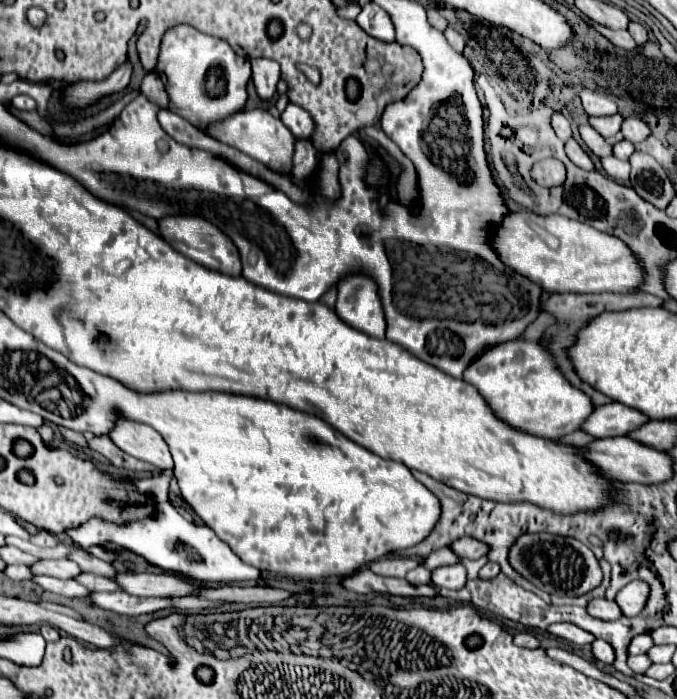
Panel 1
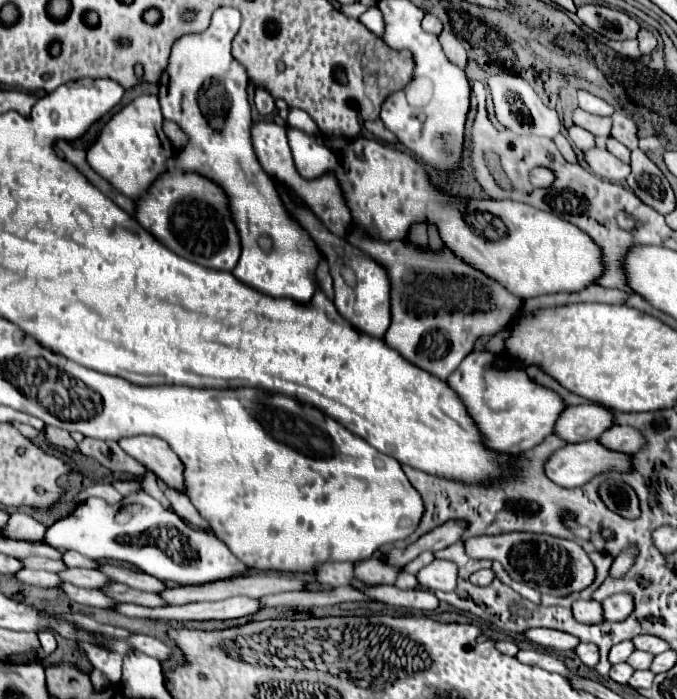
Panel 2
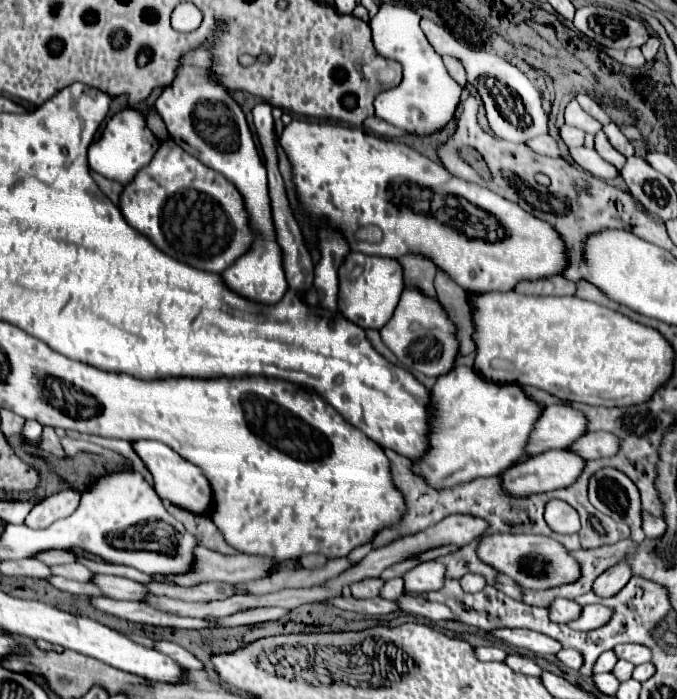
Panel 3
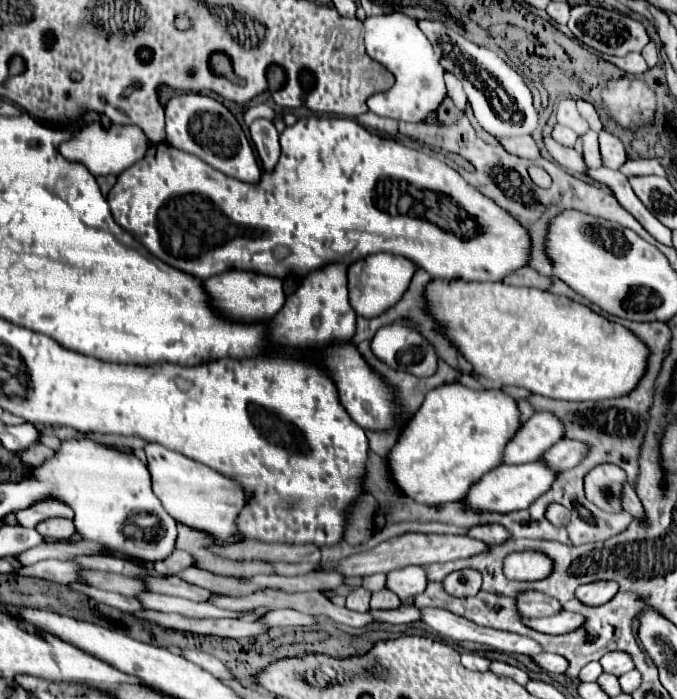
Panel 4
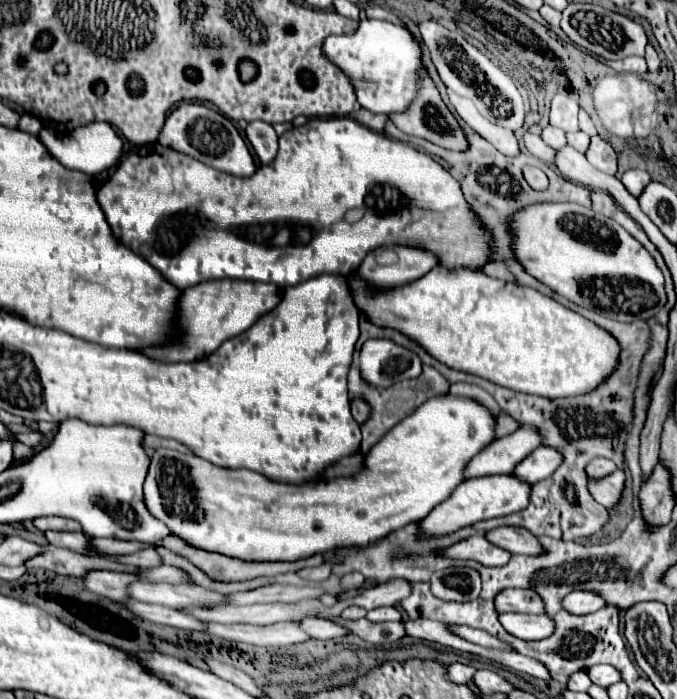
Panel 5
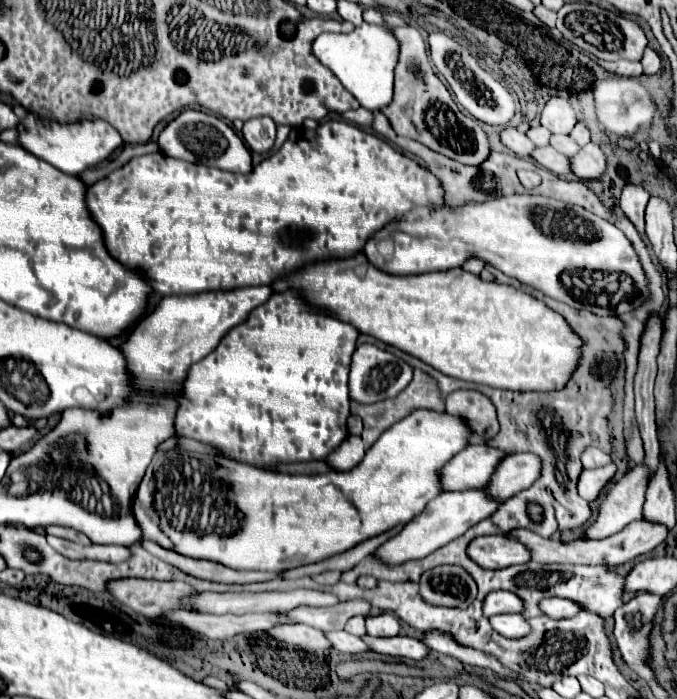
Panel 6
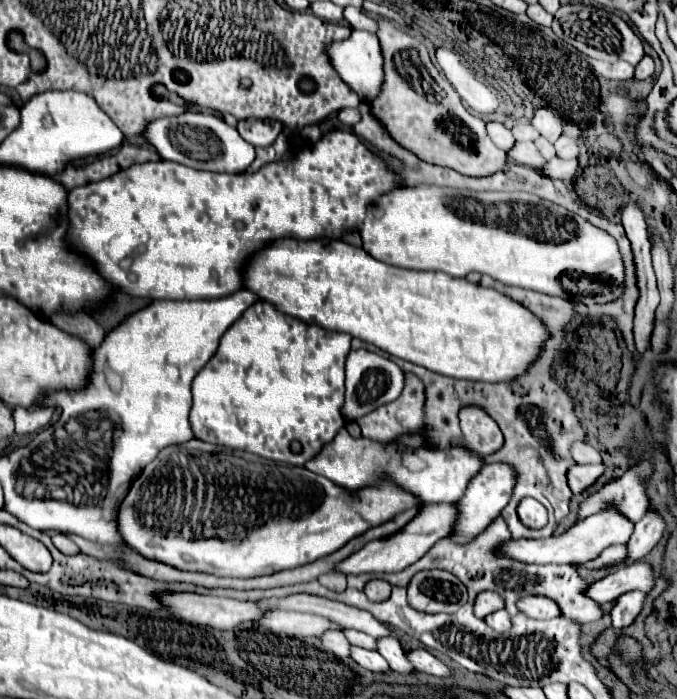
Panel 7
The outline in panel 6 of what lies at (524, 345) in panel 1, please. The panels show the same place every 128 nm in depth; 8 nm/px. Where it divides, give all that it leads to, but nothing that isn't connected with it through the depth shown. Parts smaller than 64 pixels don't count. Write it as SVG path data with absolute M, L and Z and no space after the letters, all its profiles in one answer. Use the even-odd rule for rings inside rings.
M420 408L388 428L352 470L314 476L266 472L212 454L178 448L166 452L160 450L154 454L146 476L140 482L132 510L136 522L144 530L144 538L184 556L214 560L234 570L290 570L326 560L336 552L346 552L352 544L360 544L360 540L368 540L398 524L414 520L432 498L444 492L440 470L444 468L444 462L460 452L460 448L468 446L470 436L472 428L468 428L464 418Z

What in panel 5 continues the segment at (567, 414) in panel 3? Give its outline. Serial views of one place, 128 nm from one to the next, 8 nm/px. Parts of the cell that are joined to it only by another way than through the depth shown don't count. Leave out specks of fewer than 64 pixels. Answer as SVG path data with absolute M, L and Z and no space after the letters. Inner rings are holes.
M524 424L516 432L498 438L496 442L492 442L492 446L486 446L478 456L474 456L472 462L466 466L466 478L508 474L538 446L542 446L540 430Z

